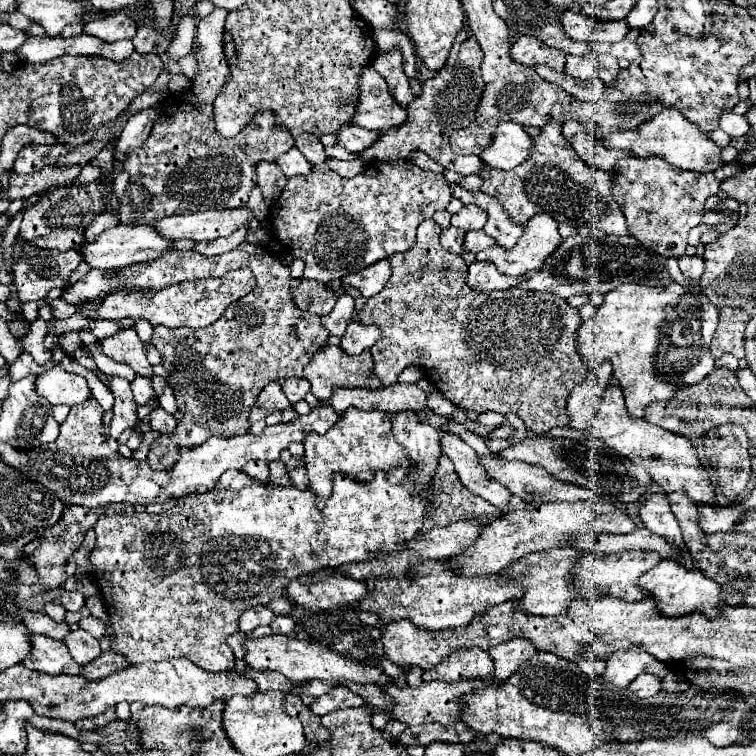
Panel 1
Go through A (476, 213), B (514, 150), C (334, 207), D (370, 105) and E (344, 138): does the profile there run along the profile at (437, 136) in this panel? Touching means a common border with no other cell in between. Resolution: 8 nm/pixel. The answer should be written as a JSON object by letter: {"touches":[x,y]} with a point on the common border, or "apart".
{"A":"apart","B":{"touches":[483,161]},"C":{"touches":[391,160]},"D":{"touches":[398,124]},"E":{"touches":[359,151]}}

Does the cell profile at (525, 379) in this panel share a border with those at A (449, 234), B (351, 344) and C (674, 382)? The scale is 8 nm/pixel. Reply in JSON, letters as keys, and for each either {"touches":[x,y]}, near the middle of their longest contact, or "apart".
{"A":{"touches":[443,247]},"B":{"touches":[370,324]},"C":{"touches":[577,347]}}

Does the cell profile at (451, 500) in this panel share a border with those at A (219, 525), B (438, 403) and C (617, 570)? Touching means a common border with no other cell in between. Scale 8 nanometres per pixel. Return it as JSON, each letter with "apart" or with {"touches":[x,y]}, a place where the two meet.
{"A":{"touches":[427,513]},"B":"apart","C":"apart"}

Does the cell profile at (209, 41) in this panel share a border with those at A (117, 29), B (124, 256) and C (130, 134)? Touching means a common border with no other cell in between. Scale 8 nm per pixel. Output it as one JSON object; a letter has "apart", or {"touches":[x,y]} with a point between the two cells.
{"A":"apart","B":{"touches":[137,223]},"C":{"touches":[149,133]}}

